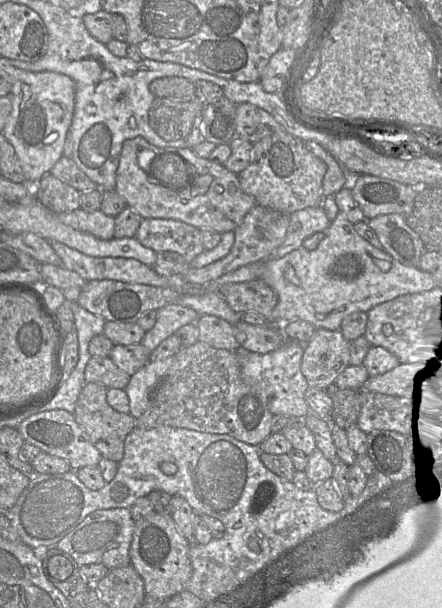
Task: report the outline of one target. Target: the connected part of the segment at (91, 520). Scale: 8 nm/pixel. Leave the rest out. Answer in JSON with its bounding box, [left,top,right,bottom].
[56,508,135,570]

